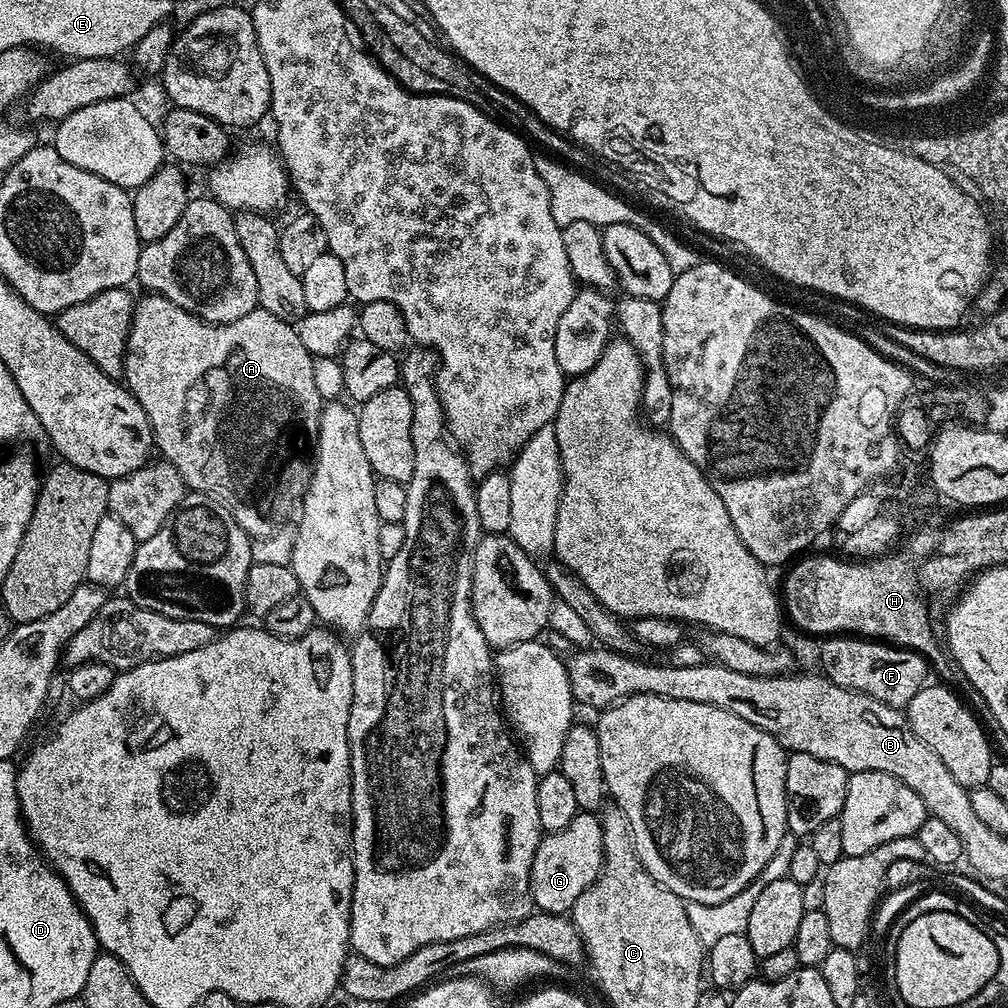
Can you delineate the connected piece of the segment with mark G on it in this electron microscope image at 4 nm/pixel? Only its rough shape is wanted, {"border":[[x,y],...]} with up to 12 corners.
{"border":[[600,817],[541,835],[528,883],[542,912],[571,913],[600,877]]}

